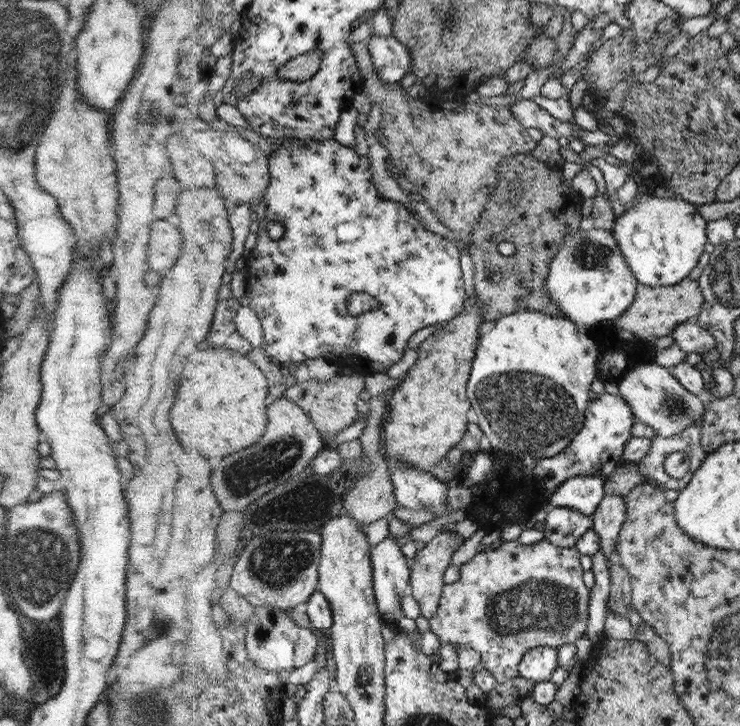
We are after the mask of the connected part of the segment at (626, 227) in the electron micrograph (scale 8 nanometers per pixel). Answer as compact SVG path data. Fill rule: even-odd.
M652 192L632 201L625 208L624 213L614 219L611 233L617 239L620 249L626 255L626 262L630 265L639 284L646 286L672 286L684 281L684 278L694 270L698 258L704 254L707 235L706 220L698 214L698 210L688 204L686 200L676 200L676 197L657 196Z

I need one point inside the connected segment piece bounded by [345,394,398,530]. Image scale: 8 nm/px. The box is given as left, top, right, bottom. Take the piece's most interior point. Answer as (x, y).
(372, 498)

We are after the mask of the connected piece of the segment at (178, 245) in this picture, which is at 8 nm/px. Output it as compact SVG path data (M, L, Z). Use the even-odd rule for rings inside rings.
M154 218L149 232L147 259L150 270L166 274L182 252L181 230L174 219Z

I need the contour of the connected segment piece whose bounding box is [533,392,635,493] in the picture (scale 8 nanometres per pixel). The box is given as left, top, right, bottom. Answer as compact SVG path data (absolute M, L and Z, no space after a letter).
M602 393L588 406L582 432L572 440L570 446L550 458L536 460L533 472L538 476L542 476L542 480L544 480L544 484L550 493L564 482L578 475L606 479L616 474L616 470L630 464L623 457L623 453L627 442L633 436L632 426L634 426L634 420L635 417L630 410L630 406L624 401L622 394Z

